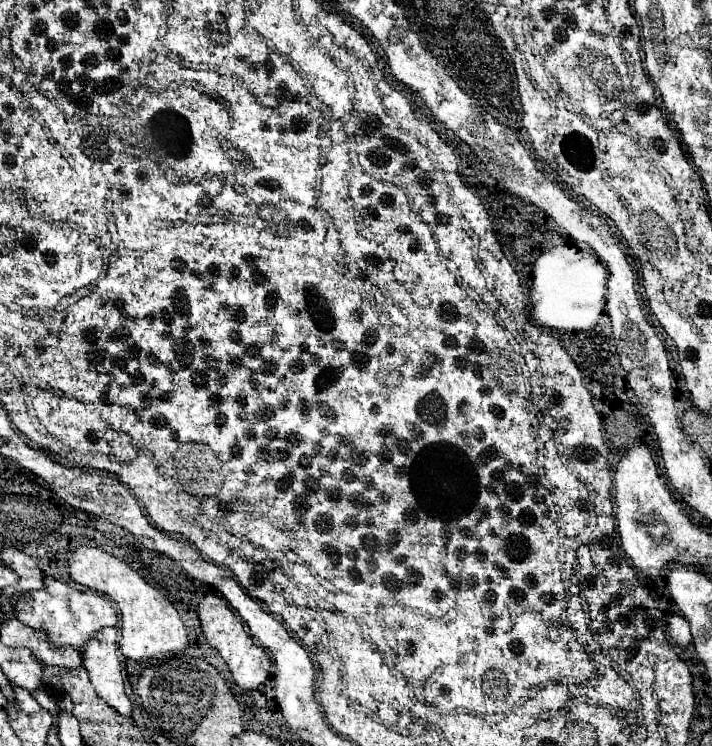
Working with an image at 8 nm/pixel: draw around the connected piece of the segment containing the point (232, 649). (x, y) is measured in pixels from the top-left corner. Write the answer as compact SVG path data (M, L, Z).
M207 594L199 604L199 620L203 634L207 642L221 654L221 658L227 662L235 684L239 684L245 690L257 690L267 678L269 678L269 656L263 648L255 646L251 636L245 632L243 622L237 618L237 614L227 606L227 602L215 594Z

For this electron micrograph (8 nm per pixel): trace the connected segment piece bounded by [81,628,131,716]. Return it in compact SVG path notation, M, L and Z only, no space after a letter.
M101 628L93 632L81 650L81 658L95 692L109 702L109 706L131 716L131 702L125 694L121 664L117 658L117 630Z

